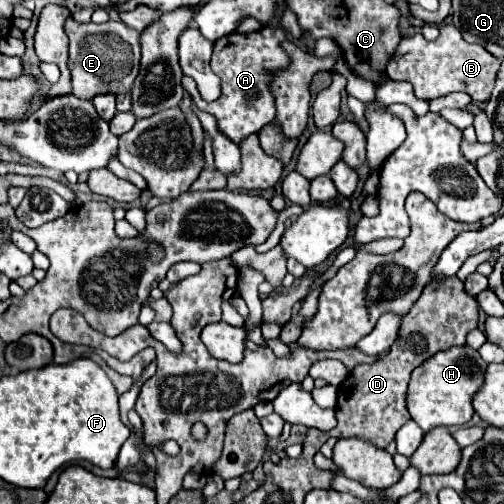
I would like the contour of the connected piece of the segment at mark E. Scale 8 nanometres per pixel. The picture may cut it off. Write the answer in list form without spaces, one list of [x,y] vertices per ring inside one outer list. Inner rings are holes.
[[[67,20],[65,32],[69,36],[69,70],[73,76],[73,94],[83,100],[91,100],[97,94],[123,94],[131,90],[133,80],[139,74],[139,32],[123,22],[105,24],[77,24]]]

